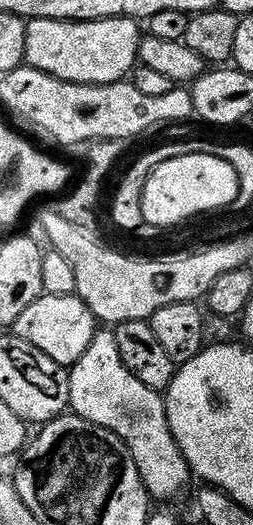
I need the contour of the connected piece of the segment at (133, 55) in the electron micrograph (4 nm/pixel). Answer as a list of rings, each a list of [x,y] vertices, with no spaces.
[[[127,16],[100,20],[28,19],[23,30],[23,59],[58,80],[74,84],[112,84],[136,67],[141,24]]]

